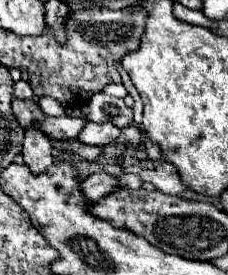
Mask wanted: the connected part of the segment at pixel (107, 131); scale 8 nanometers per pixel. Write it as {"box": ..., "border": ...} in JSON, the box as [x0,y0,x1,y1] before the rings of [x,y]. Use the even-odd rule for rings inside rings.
{"box":[78,123,122,147],"border":[[[88,123],[88,127],[84,127],[84,131],[78,135],[78,141],[86,145],[104,147],[104,145],[114,143],[120,133],[122,131],[112,123]]]}

